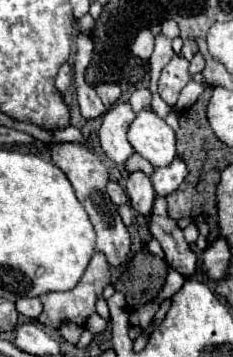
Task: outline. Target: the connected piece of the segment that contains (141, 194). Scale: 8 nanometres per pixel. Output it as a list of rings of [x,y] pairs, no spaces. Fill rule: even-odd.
[[[132,172],[126,180],[126,194],[130,198],[130,204],[136,212],[142,216],[150,216],[152,204],[154,204],[154,188],[150,178],[144,172]]]

